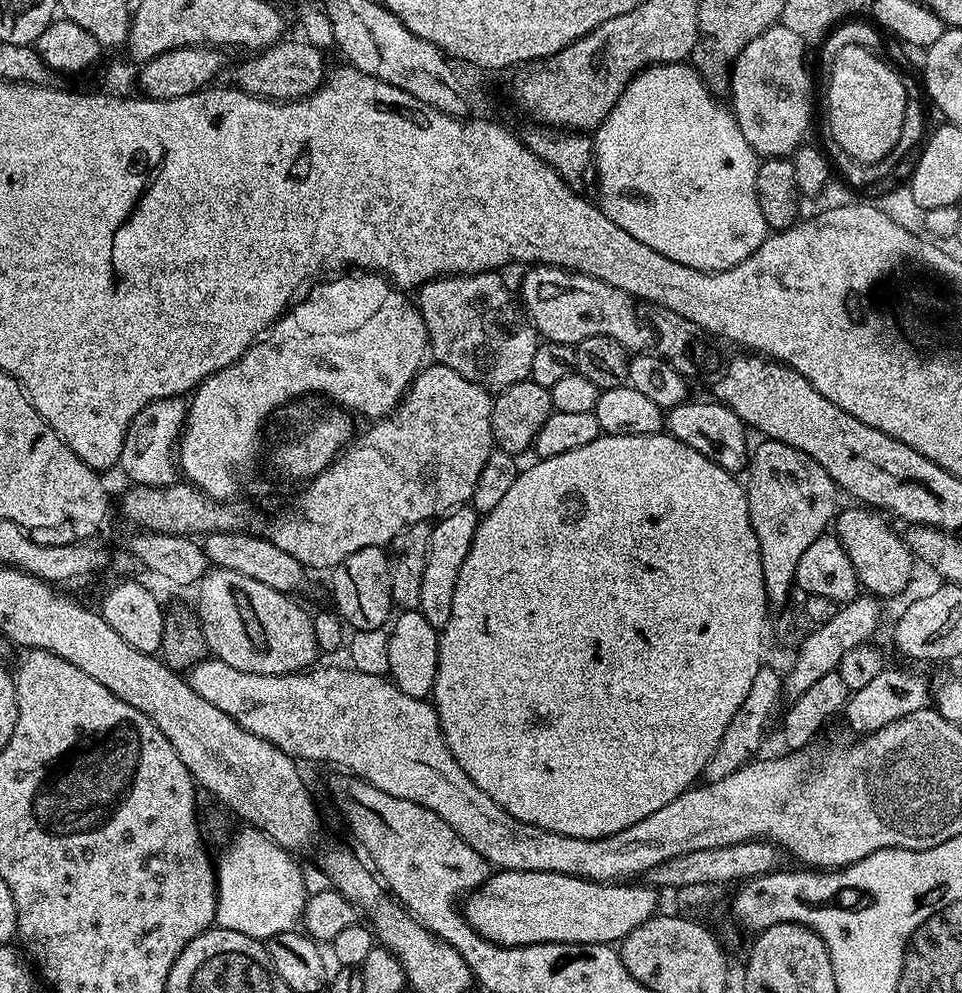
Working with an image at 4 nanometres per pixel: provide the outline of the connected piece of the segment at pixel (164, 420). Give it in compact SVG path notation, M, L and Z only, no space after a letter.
M179 396L155 400L150 402L150 406L138 410L126 430L118 465L119 471L124 471L132 479L133 485L142 488L168 488L177 483L178 460L174 453L187 416L187 403Z

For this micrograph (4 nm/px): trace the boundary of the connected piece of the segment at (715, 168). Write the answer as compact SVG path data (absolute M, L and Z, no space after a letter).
M691 63L654 64L631 80L622 98L618 98L614 110L610 110L607 121L594 132L594 180L596 176L596 192L600 195L598 207L606 214L606 218L610 218L614 226L622 226L622 230L638 238L638 242L650 246L650 250L658 250L658 254L666 254L666 258L674 258L674 262L682 262L682 266L690 266L703 272L721 272L738 266L738 262L750 258L750 254L754 254L754 250L758 250L764 239L770 235L768 223L766 218L762 218L762 209L758 207L756 197L756 175L760 160L750 142L742 138L742 130L735 116L725 105L723 108L712 100L715 100L714 94L705 86L704 79Z

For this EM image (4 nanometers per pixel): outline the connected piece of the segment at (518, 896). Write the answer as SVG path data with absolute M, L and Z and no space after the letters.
M500 870L489 875L488 881L468 894L464 904L464 913L472 928L480 936L496 944L506 945L508 948L531 944L615 945L624 940L626 934L630 934L630 930L642 926L642 922L657 915L656 896L658 896L657 889L644 882L601 882L557 872Z

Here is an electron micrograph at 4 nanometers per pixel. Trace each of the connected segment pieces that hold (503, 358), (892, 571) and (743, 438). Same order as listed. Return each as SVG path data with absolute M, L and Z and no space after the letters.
M499 271L476 272L473 276L438 276L421 284L414 296L428 331L431 355L436 355L433 356L435 363L450 366L450 370L462 374L462 378L467 380L476 380L480 375L488 376L487 383L496 390L529 379L538 343L538 333L531 320L518 303L513 289L511 292L500 276L503 275Z
M864 506L844 507L835 515L834 534L839 537L854 566L861 587L878 598L896 596L910 584L914 574L916 559L905 544L903 537L888 526L881 513Z
M689 399L687 402L667 409L666 412L666 432L667 435L678 438L678 442L686 442L690 450L698 450L710 462L722 466L728 472L739 473L739 468L745 467L750 456L750 443L748 444L749 433L743 420L730 410L728 405L717 402L715 399L695 400Z

